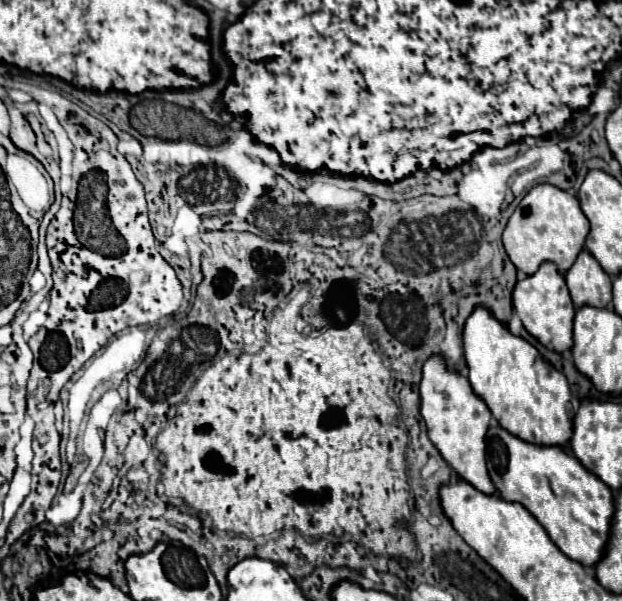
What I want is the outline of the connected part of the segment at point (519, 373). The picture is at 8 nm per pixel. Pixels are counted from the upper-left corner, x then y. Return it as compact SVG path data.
M476 307L464 325L464 359L470 369L468 379L474 393L488 405L492 417L498 421L502 429L534 445L564 447L570 443L574 409L570 403L570 387L566 377L560 371L556 371L550 363L546 363L536 351L536 347L532 347L526 339L514 337L506 329L506 325L492 317L492 313L486 307Z

